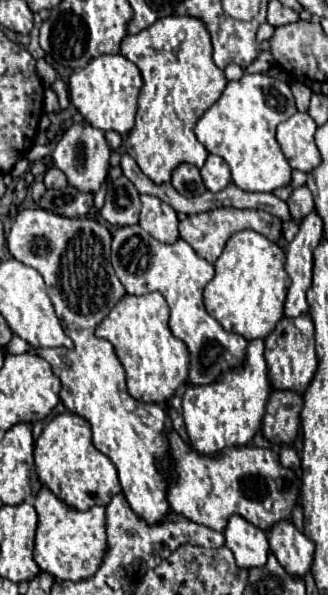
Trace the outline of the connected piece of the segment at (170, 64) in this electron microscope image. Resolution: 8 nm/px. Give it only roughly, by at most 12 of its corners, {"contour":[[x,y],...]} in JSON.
{"contour":[[195,16],[125,36],[143,76],[125,142],[141,172],[169,182],[203,166],[199,116],[227,86]]}

